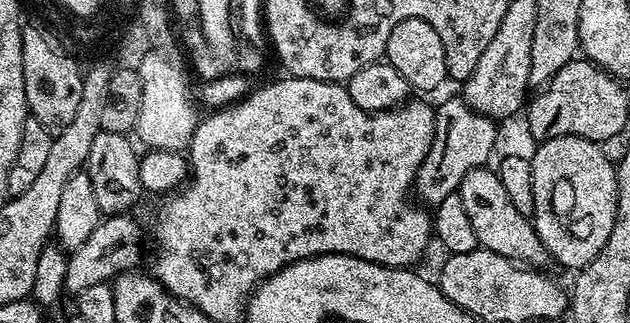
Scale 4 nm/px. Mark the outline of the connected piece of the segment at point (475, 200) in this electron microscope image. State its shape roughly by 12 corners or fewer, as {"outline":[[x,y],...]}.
{"outline":[[481,167],[458,190],[477,246],[522,265],[550,258],[499,172]]}

